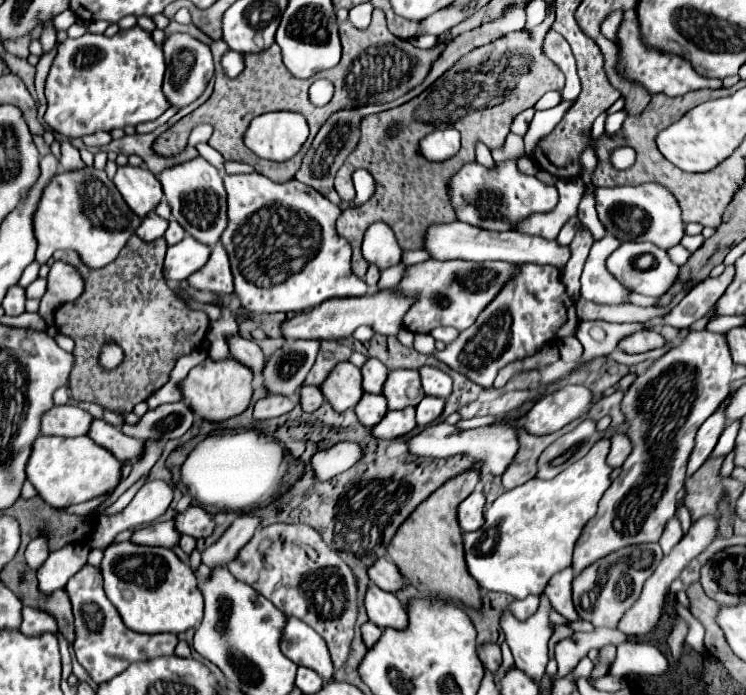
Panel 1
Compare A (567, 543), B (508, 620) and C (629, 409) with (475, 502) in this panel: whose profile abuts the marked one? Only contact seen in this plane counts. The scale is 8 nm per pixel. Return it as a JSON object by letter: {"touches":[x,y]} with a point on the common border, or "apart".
{"A":{"touches":[481,526]},"B":"apart","C":"apart"}

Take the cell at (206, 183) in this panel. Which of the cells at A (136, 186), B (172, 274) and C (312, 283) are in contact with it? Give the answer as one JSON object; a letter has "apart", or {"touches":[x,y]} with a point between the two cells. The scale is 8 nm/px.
{"A":{"touches":[161,185]},"B":{"touches":[199,240]},"C":{"touches":[226,206]}}

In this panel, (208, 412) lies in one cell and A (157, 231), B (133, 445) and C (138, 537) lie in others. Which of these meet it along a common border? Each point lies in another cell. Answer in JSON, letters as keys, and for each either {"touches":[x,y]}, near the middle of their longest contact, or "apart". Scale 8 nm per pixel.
{"A":"apart","B":"apart","C":"apart"}

